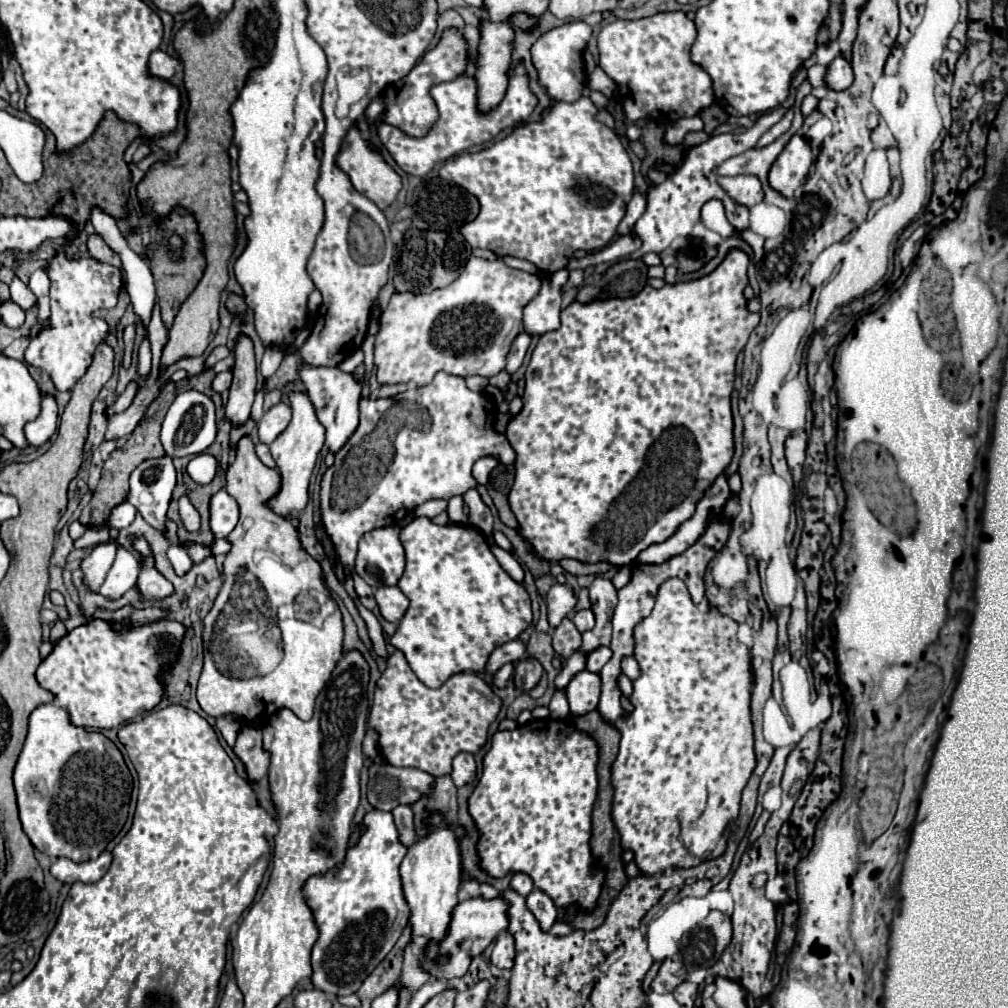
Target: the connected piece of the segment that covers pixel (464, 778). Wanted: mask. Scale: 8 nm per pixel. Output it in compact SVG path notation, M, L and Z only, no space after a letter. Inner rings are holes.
M460 752L456 758L454 758L454 762L452 762L452 780L454 780L454 784L460 788L460 786L464 786L464 784L468 784L468 782L472 782L474 780L474 776L476 776L476 762L474 762L474 756L472 754L468 754L468 752Z

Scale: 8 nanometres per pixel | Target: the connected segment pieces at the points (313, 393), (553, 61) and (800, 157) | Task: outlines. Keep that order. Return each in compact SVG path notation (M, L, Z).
M302 366L300 378L306 384L306 392L316 408L316 416L320 424L326 428L326 446L336 452L344 442L352 436L352 432L358 426L358 402L362 384L352 376L338 368L314 368L314 366Z
M568 22L544 32L530 48L532 64L538 72L540 86L548 92L550 98L562 102L576 102L586 86L586 70L584 70L584 50L590 40L592 28L586 22Z
M792 136L782 154L772 164L768 182L776 192L786 198L792 198L794 190L806 180L812 166L812 158L814 154L810 144L802 136Z

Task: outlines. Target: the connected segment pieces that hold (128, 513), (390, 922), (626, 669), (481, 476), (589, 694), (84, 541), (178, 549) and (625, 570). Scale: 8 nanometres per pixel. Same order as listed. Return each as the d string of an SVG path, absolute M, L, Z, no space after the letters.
M122 502L120 506L116 506L116 510L112 510L108 524L114 528L126 528L134 522L134 506L130 502Z
M368 812L364 816L366 832L360 842L346 852L346 860L338 874L324 874L310 878L304 886L306 902L314 910L314 918L320 930L320 936L312 948L312 984L326 994L354 994L364 978L386 958L386 954L398 942L404 926L410 918L410 906L402 894L400 882L400 862L406 854L406 848L398 842L398 830L394 826L390 812Z
M628 656L628 658L624 658L624 662L622 662L622 672L624 672L630 680L636 680L636 678L640 676L640 666L638 666L638 662L636 662L632 656Z
M488 456L488 458L480 458L476 464L474 464L474 470L472 470L472 476L476 478L478 484L486 484L488 482L488 476L492 472L492 468L498 464L496 458Z
M588 670L578 672L566 686L566 696L570 712L576 716L596 710L600 700L600 676Z
M86 530L84 536L74 542L74 546L76 548L92 548L92 546L106 542L106 540L108 540L108 530Z
M180 544L168 548L168 558L170 558L170 562L172 562L172 566L174 566L178 576L186 574L186 570L190 570L192 564L194 564L192 558L188 556L188 552L184 550L184 546L180 546Z
M622 566L622 568L618 568L616 576L612 578L614 588L616 588L616 590L620 590L620 588L624 588L628 582L630 582L630 566Z

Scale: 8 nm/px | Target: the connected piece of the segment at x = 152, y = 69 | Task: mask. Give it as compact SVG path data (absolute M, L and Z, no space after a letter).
M156 50L156 52L150 54L150 60L148 60L148 72L150 72L150 76L168 80L168 78L172 78L176 64L178 64L176 58L172 58L172 56L168 56L168 54Z

